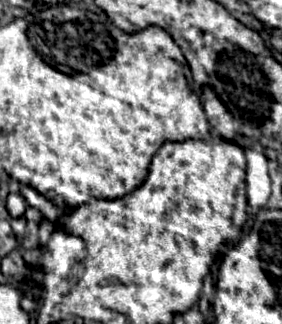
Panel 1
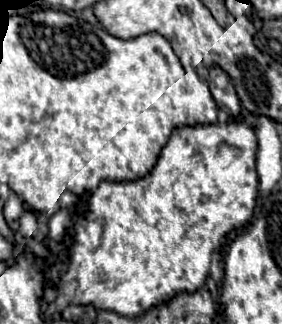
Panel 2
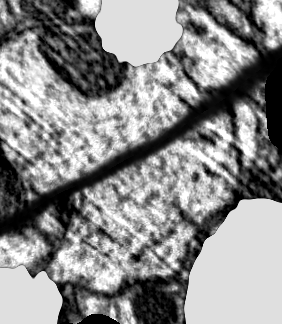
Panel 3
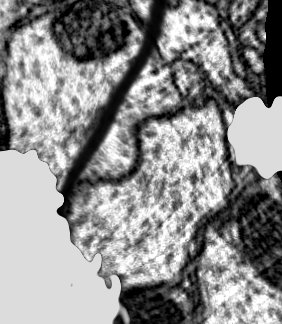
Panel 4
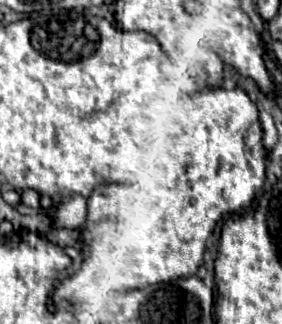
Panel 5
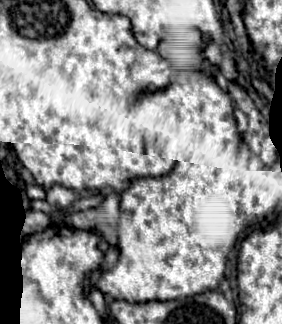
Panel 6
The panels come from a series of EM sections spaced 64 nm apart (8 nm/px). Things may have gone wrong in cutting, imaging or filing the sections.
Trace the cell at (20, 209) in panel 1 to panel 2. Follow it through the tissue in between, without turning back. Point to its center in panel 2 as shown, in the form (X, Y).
(13, 209)

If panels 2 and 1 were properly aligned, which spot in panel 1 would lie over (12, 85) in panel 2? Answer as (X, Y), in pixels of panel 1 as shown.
(16, 73)

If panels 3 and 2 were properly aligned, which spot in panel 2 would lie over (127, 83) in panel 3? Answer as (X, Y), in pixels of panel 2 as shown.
(102, 66)

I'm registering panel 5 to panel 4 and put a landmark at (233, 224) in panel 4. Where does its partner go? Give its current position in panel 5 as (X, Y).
(257, 221)

